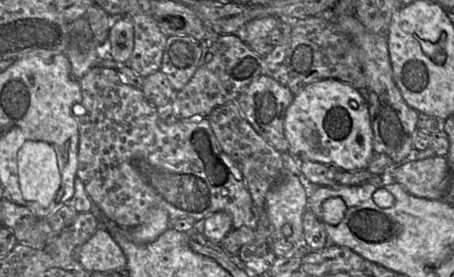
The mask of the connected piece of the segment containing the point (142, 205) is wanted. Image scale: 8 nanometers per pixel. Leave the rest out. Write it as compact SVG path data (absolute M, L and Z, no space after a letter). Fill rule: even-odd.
M92 67L79 81L83 108L79 115L76 175L102 217L123 228L132 228L144 222L151 208L159 207L167 211L168 228L171 228L172 221L179 218L193 218L197 222L224 211L230 215L233 228L248 227L256 231L259 220L257 208L240 172L220 148L207 118L165 124L159 119L157 108L146 101L142 90L124 83L110 68Z

